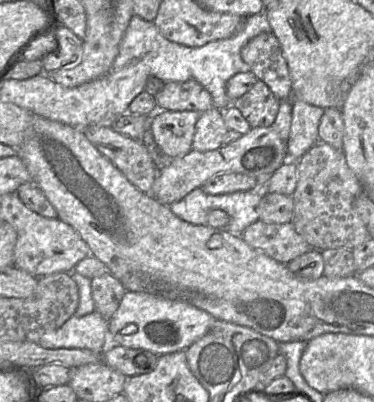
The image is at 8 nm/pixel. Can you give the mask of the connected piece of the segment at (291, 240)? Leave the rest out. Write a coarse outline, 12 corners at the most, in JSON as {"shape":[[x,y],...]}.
{"shape":[[258,220],[241,238],[285,265],[312,249],[292,222]]}

